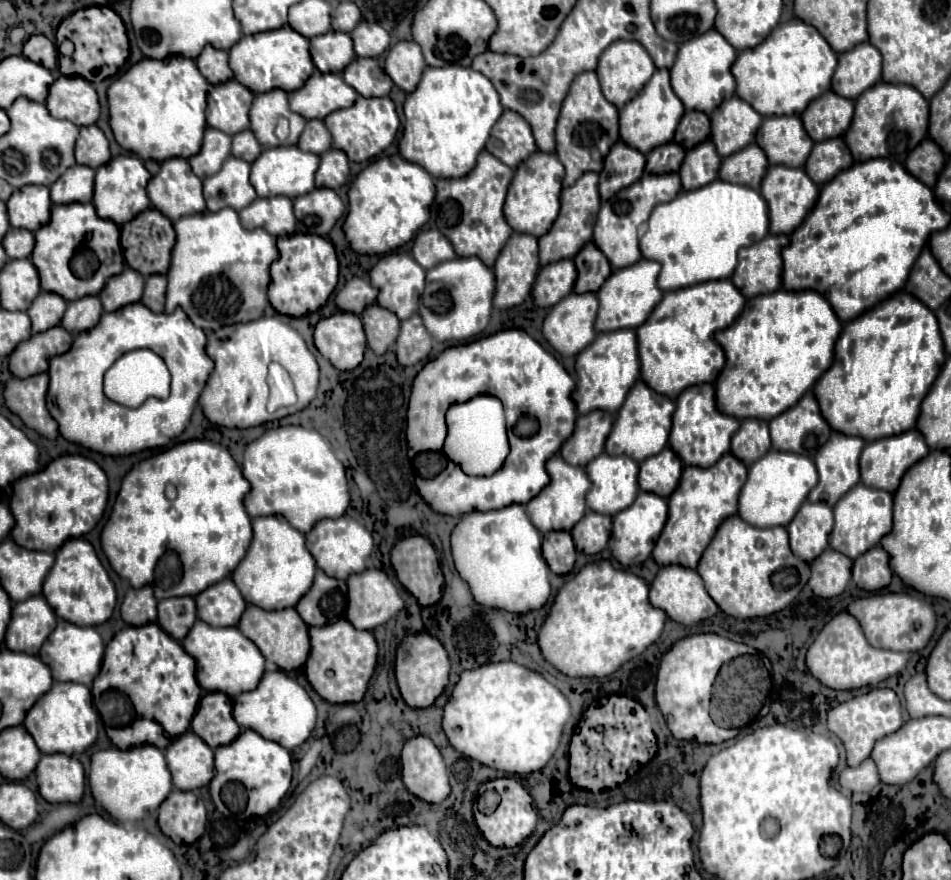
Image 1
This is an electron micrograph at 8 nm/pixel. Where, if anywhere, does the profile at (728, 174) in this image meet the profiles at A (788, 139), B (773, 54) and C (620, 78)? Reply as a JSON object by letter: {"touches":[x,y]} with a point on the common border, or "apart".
{"A":{"touches":[764,153]},"B":"apart","C":"apart"}

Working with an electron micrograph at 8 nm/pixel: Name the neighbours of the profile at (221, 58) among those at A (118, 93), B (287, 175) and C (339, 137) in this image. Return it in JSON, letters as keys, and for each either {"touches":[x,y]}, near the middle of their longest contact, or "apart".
{"A":{"touches":[201,74]},"B":"apart","C":"apart"}

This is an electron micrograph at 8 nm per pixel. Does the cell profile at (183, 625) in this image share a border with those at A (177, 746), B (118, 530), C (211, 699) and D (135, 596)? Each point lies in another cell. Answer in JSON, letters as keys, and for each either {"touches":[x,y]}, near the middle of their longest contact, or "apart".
{"A":"apart","B":{"touches":[177,597]},"C":"apart","D":{"touches":[156,610]}}

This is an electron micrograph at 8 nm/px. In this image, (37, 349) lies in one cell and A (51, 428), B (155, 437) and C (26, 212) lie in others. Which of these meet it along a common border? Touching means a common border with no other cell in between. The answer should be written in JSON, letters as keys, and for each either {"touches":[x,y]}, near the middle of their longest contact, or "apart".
{"A":{"touches":[29,376]},"B":{"touches":[60,354]},"C":"apart"}

